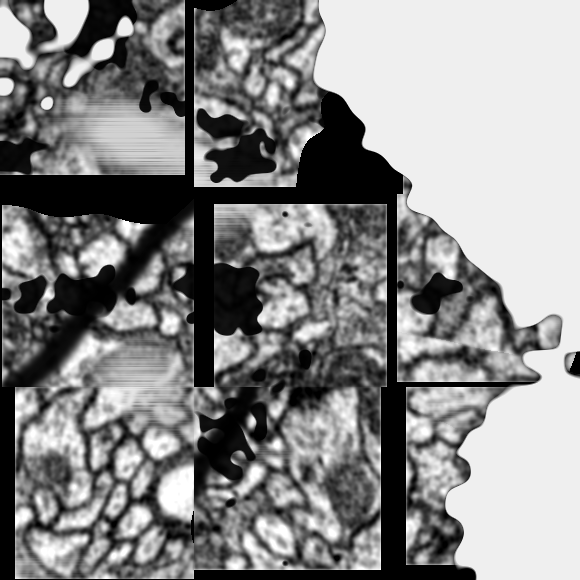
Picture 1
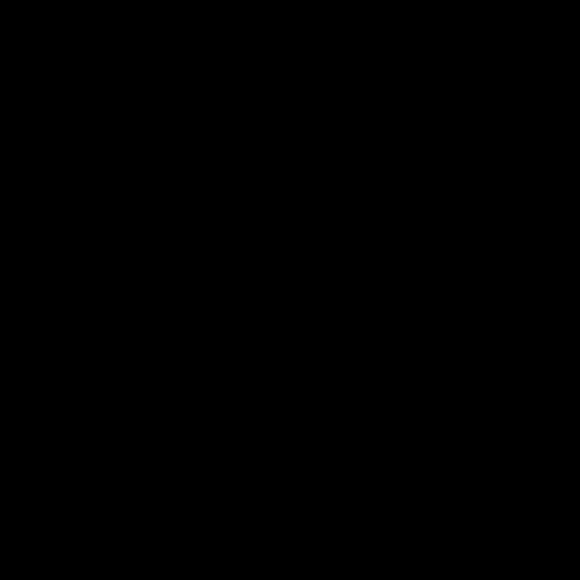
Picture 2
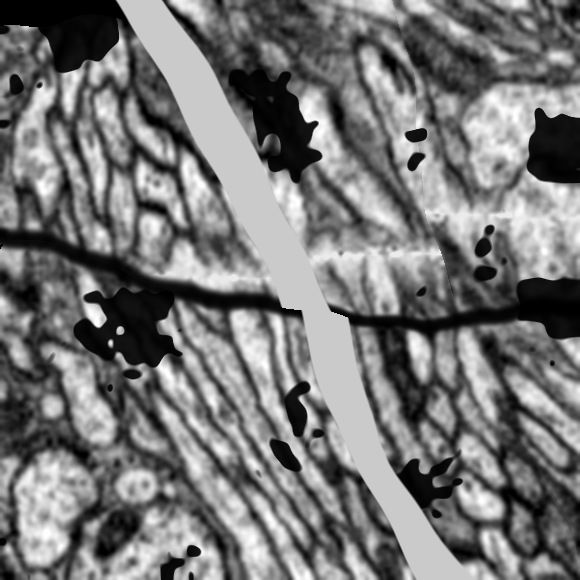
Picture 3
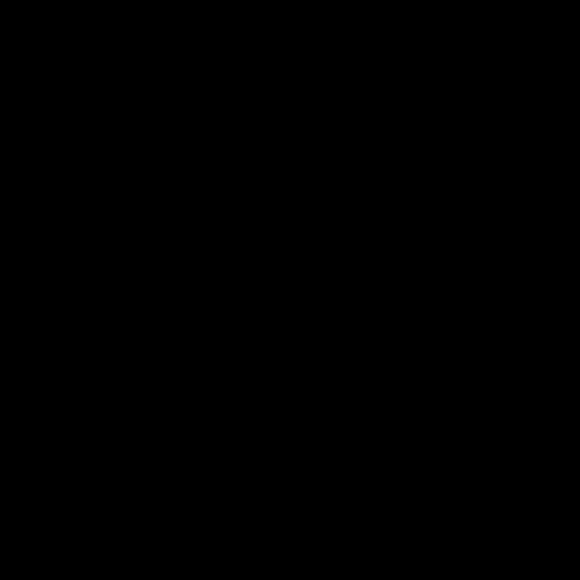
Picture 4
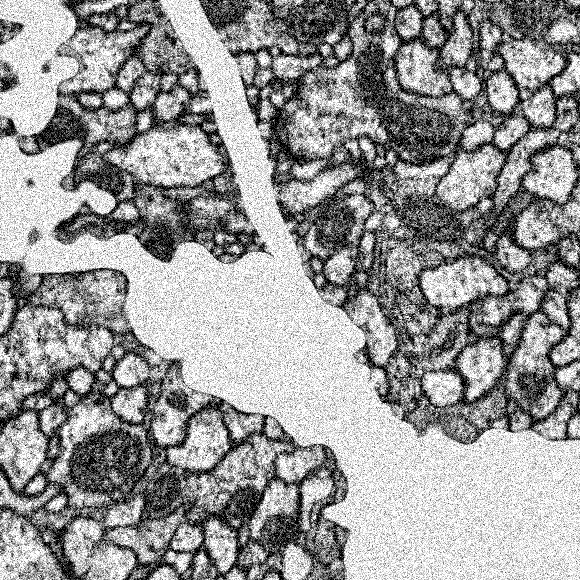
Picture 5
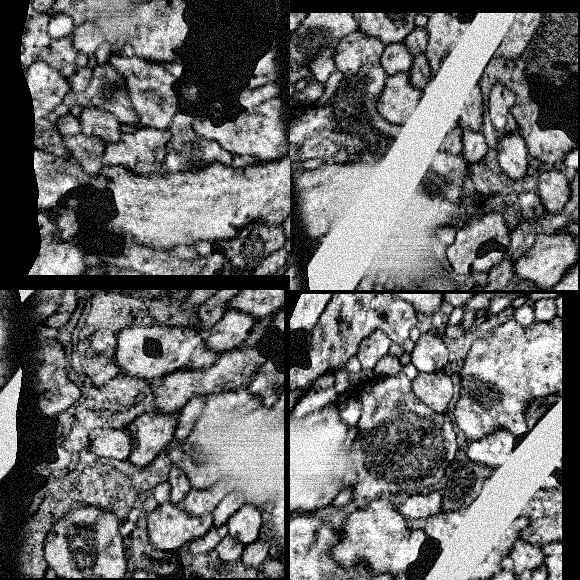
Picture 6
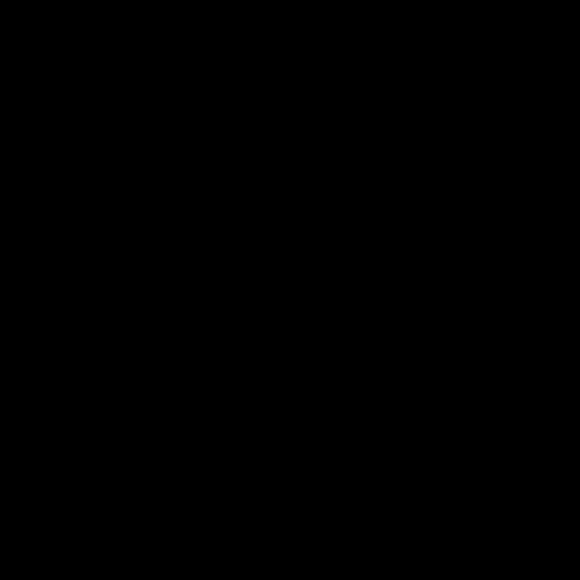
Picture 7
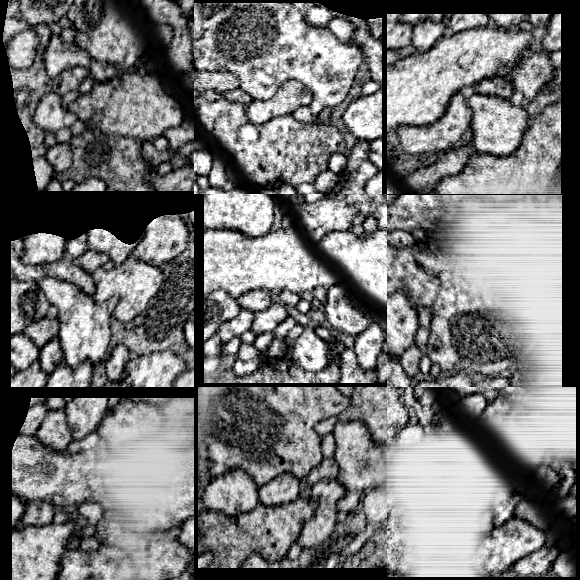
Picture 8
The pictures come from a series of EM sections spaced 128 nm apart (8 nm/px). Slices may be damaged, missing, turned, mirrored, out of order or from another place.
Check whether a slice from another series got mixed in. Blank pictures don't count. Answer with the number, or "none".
3

